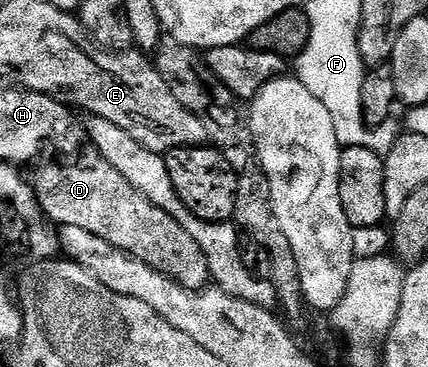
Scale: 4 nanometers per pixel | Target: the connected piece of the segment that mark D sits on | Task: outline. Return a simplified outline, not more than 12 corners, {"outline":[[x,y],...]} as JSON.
{"outline":[[96,147],[31,176],[76,225],[187,289],[210,282],[191,233]]}

